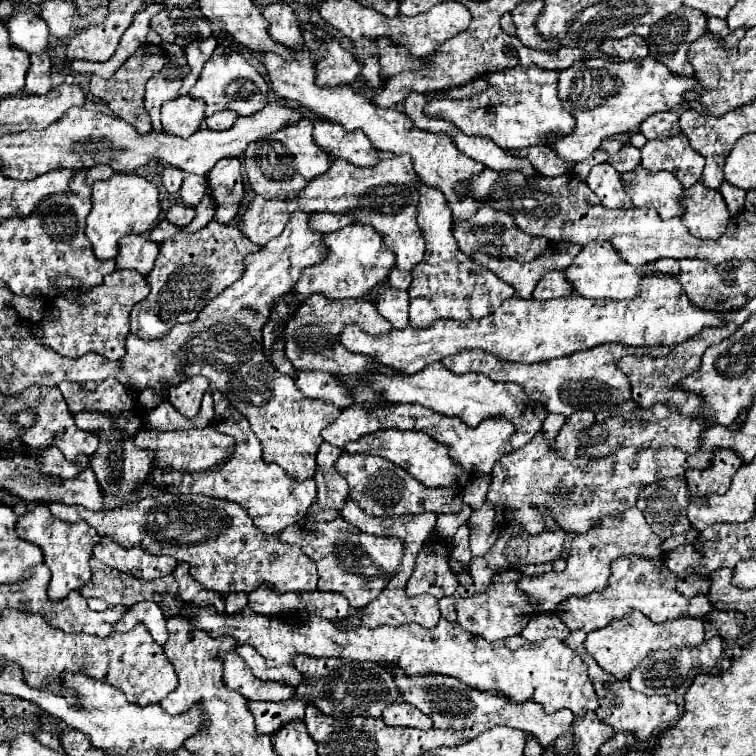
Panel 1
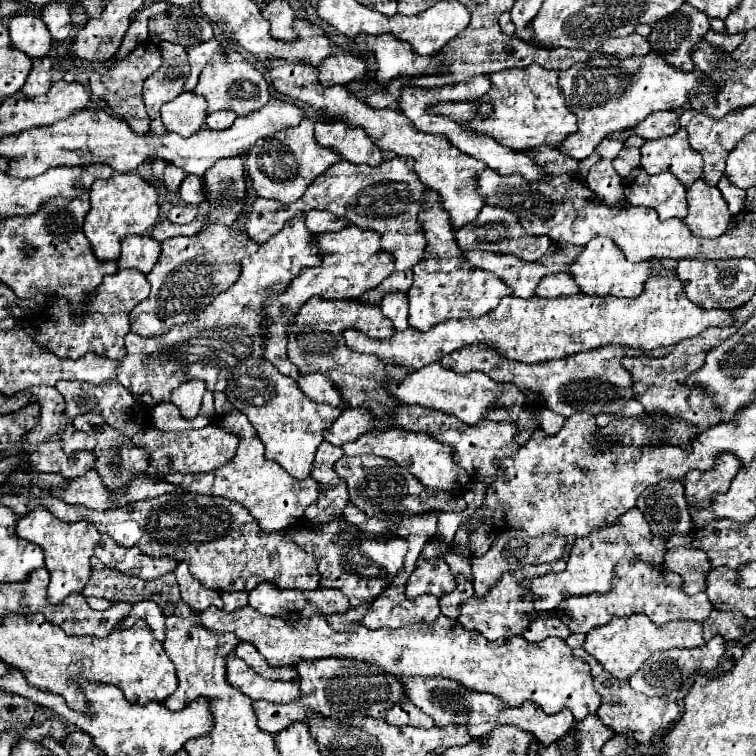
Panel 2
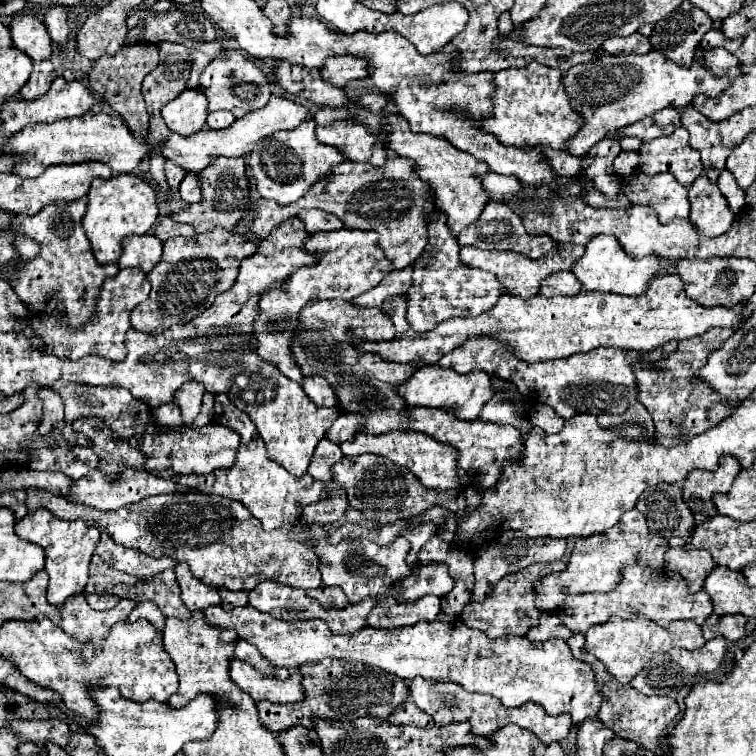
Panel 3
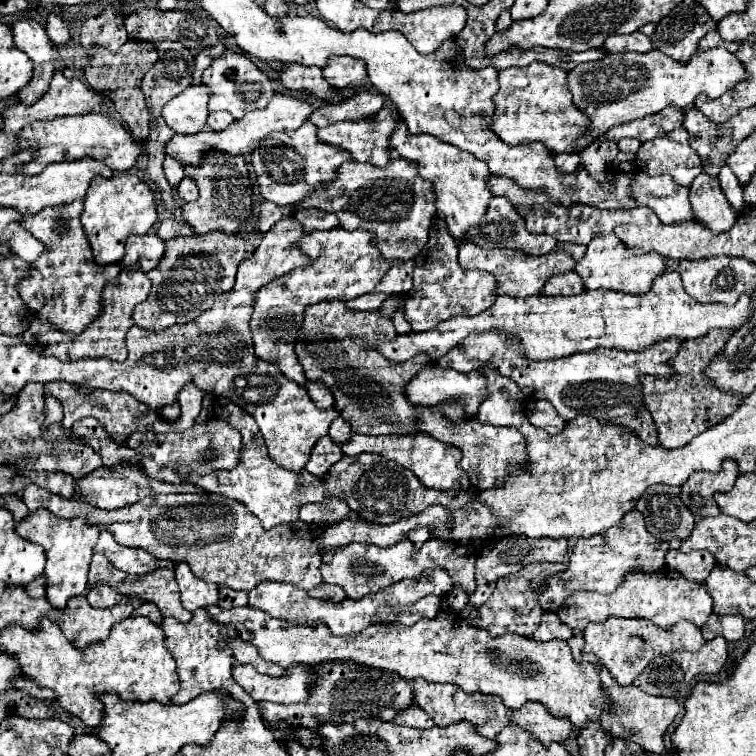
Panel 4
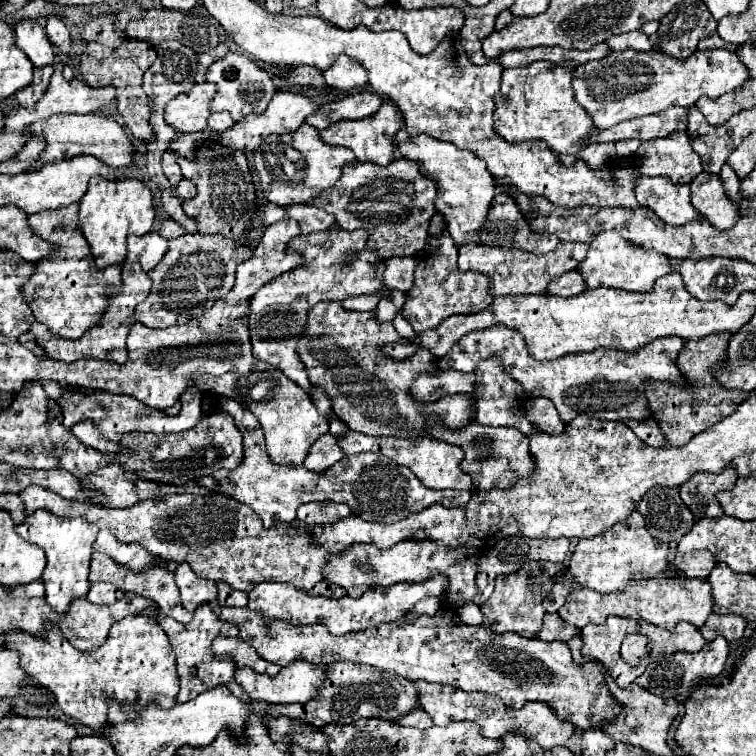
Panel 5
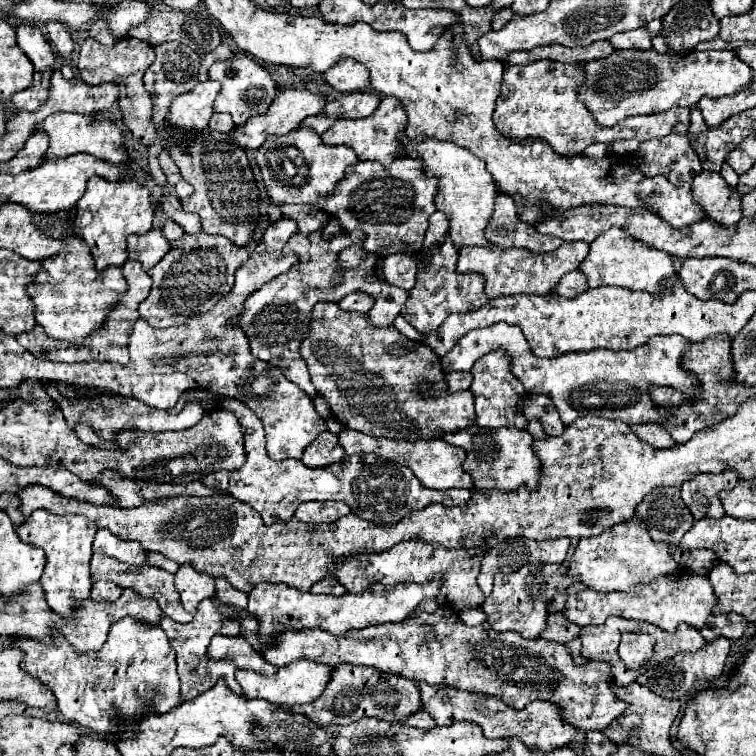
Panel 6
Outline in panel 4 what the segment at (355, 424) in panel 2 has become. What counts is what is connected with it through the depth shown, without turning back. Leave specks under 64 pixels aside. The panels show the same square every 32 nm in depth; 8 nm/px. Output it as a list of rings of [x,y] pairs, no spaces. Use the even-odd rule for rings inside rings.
[[[338,416],[338,418],[330,424],[330,432],[328,432],[328,434],[332,436],[332,440],[336,440],[336,442],[340,444],[340,442],[344,442],[344,440],[350,438],[352,428],[350,428],[350,424],[348,424],[344,418]]]

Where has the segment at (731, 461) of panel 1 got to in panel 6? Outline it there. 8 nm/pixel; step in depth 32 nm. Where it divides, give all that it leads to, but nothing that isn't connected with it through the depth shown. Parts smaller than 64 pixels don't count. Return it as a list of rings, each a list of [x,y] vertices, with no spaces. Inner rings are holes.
[[[726,470],[720,474],[698,474],[682,484],[682,500],[690,508],[694,520],[724,518],[724,506],[718,500],[718,492],[732,490],[738,482],[736,472]]]

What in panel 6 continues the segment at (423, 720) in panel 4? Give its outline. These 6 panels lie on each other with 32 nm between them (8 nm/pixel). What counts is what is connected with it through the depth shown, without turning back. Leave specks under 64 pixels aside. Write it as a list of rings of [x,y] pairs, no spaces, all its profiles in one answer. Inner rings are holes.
[[[424,710],[412,714],[412,716],[406,720],[406,724],[410,724],[410,726],[418,726],[418,728],[432,728],[432,726],[436,726],[436,722],[432,720],[432,716],[428,716]]]

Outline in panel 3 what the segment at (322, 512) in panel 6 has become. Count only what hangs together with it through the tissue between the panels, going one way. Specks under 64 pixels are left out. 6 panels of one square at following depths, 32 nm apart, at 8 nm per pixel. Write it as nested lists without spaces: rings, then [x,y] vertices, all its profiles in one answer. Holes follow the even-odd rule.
[[[344,494],[322,498],[320,502],[306,506],[302,510],[302,520],[308,524],[332,524],[332,522],[344,522],[346,520],[346,508],[348,502]]]

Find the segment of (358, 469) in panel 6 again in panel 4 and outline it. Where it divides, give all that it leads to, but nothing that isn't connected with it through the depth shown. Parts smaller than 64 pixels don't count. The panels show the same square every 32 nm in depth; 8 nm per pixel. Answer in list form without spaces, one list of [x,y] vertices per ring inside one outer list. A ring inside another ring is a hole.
[[[224,396],[216,398],[214,414],[228,418],[236,430],[242,434],[242,454],[240,464],[232,470],[216,470],[206,476],[192,474],[186,478],[188,482],[204,488],[210,494],[224,494],[232,500],[238,500],[248,506],[248,510],[260,518],[266,530],[278,524],[290,524],[298,520],[298,510],[304,504],[320,502],[324,498],[338,498],[344,500],[352,512],[356,512],[362,520],[374,524],[392,524],[400,518],[408,518],[408,514],[418,514],[428,506],[440,504],[444,508],[462,508],[468,504],[466,490],[430,490],[420,484],[412,470],[402,466],[390,466],[388,460],[380,454],[358,454],[358,456],[344,456],[336,462],[324,478],[316,478],[310,472],[288,472],[288,468],[280,468],[274,464],[264,448],[264,438],[260,436],[260,428],[256,428],[256,420],[248,416],[238,404],[230,402]]]

